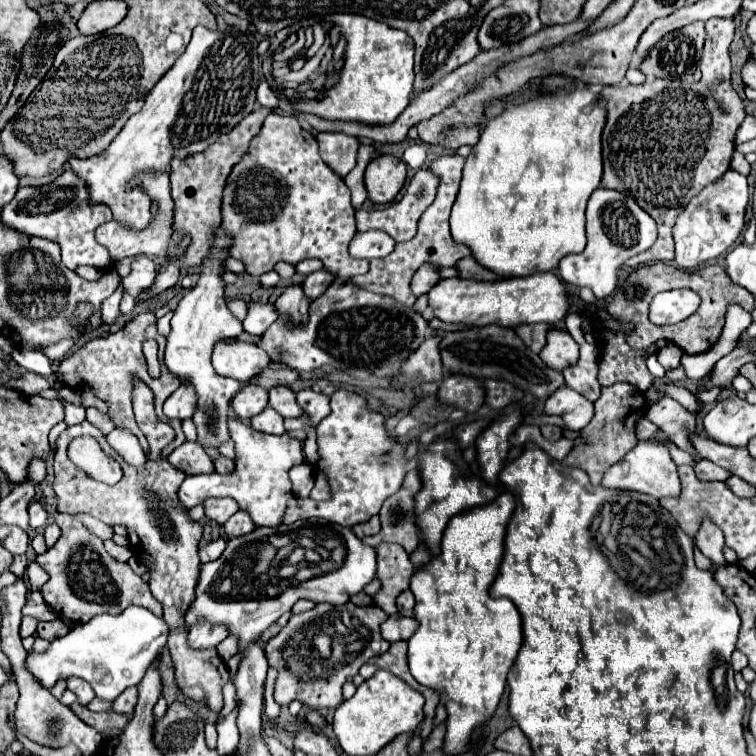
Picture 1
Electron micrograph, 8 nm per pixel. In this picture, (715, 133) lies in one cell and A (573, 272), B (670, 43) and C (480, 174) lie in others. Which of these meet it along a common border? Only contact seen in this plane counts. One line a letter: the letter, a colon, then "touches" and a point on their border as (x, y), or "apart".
A: touches (643, 209)
B: touches (702, 45)
C: touches (601, 135)

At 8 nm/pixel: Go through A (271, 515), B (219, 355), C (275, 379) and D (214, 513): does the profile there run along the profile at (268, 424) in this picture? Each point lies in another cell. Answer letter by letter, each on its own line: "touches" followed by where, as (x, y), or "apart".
A: touches (266, 433)
B: apart
C: apart
D: apart

